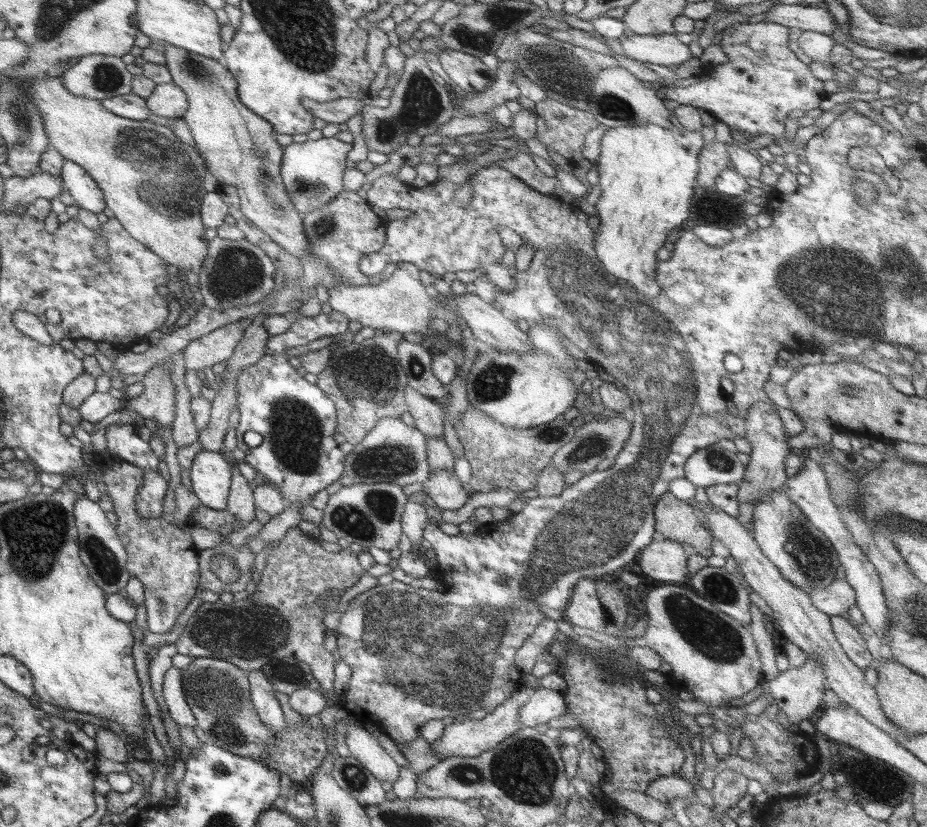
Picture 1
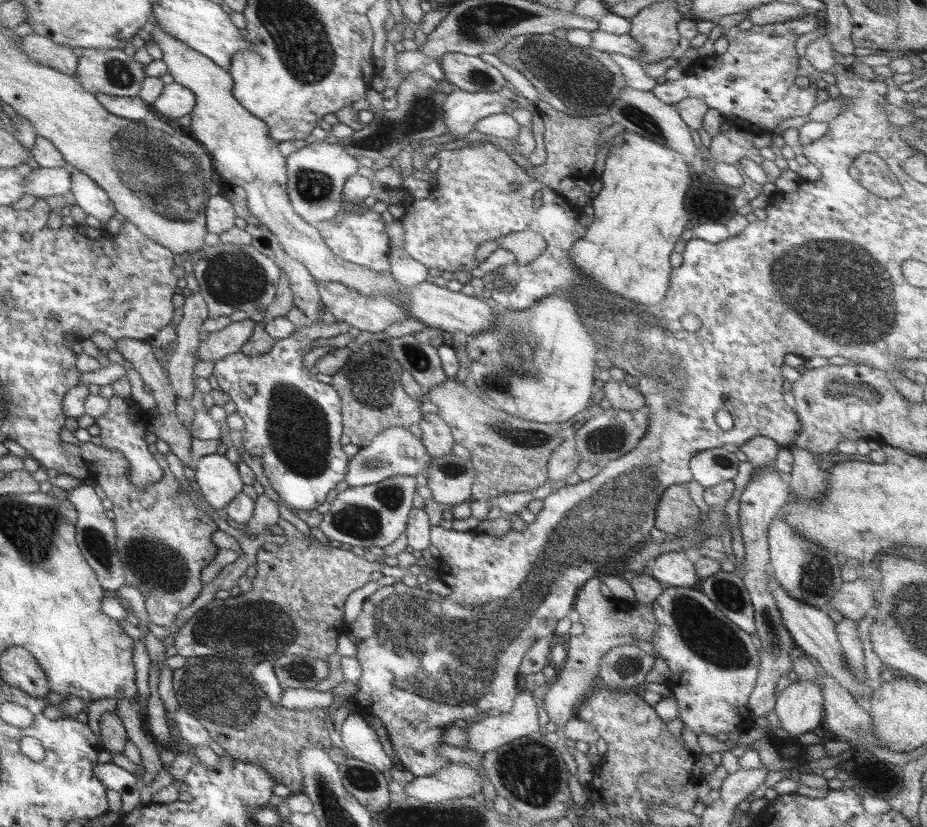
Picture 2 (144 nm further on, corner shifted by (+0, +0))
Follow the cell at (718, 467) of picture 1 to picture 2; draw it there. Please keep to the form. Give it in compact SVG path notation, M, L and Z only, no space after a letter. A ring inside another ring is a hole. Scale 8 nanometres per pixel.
M721 446L703 450L689 460L691 480L701 484L703 488L713 488L721 482L731 482L737 476L735 452L725 452Z

